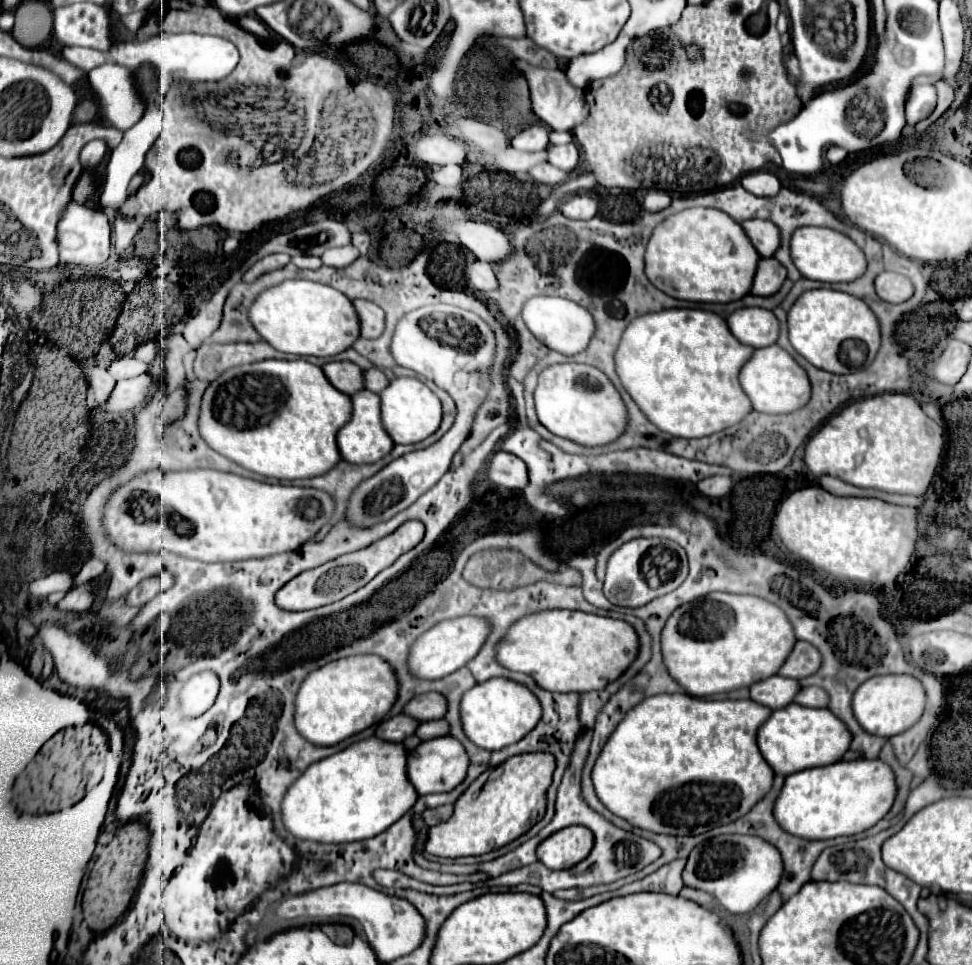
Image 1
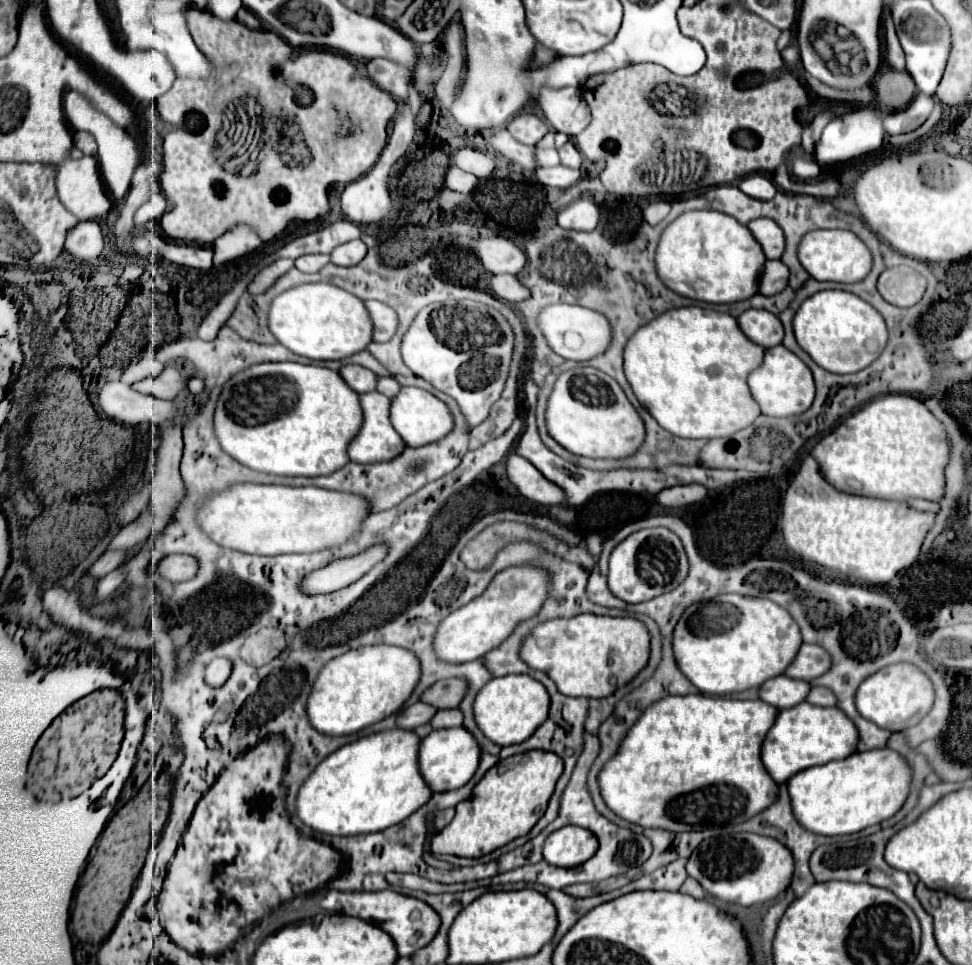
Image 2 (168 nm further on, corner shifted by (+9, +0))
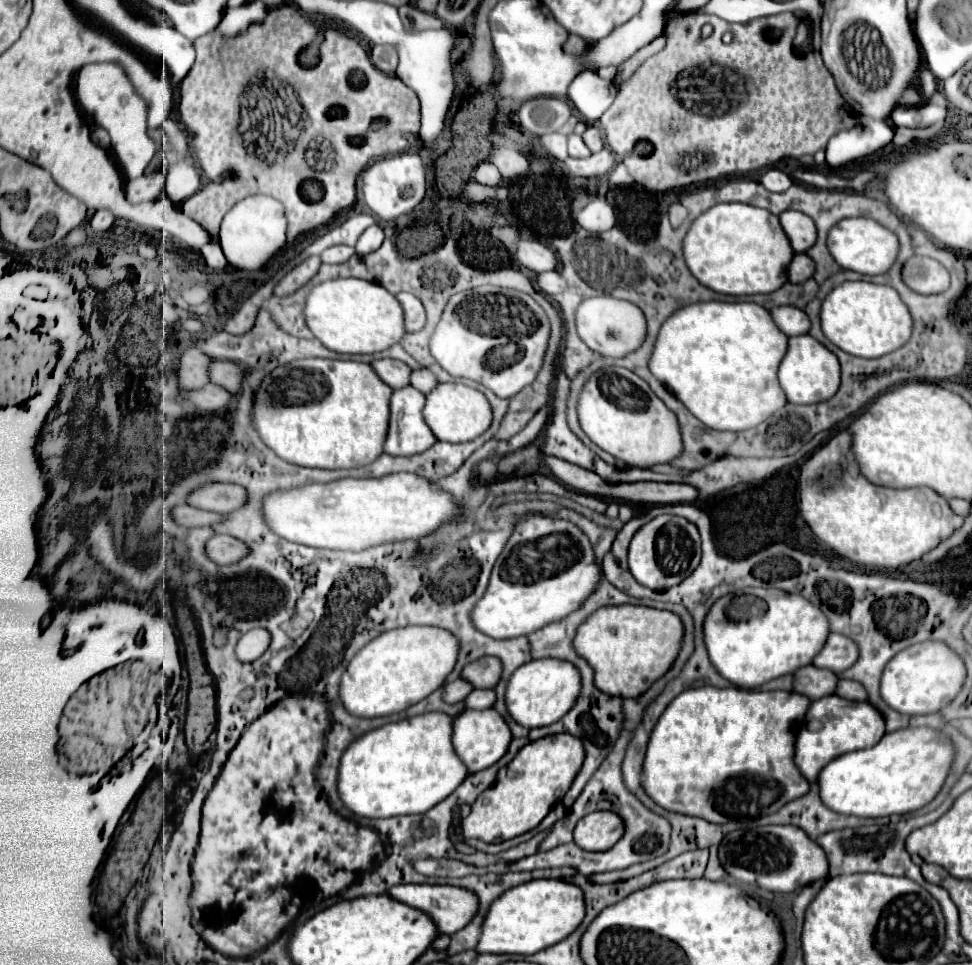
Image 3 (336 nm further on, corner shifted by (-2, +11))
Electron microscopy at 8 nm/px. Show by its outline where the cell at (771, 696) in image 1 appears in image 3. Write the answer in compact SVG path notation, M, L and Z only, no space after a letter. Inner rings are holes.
M806 665L794 671L794 691L806 695L810 701L816 697L826 697L834 693L838 677L828 669L818 669L814 665Z

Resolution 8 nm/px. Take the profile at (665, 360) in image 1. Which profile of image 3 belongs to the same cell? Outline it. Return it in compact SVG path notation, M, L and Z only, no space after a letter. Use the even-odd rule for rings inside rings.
M698 301L672 313L658 331L648 367L652 375L704 425L718 431L744 431L766 421L786 405L786 397L776 381L776 369L784 357L788 337L772 325L768 311L756 303Z

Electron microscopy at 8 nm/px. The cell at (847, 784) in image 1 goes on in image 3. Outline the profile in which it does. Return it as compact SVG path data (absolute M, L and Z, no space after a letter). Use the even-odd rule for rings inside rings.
M906 727L898 729L894 733L886 733L874 747L852 751L836 757L836 761L830 761L818 775L818 787L820 787L820 799L822 803L832 809L834 813L842 815L856 815L856 817L888 817L892 813L910 813L934 799L934 795L940 791L948 769L952 765L952 743L944 733L938 733L928 727Z

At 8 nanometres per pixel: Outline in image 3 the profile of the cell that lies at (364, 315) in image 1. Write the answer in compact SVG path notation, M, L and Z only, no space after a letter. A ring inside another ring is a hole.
M398 293L396 299L400 301L400 307L404 311L404 327L406 331L420 331L426 323L426 313L422 303L410 295L410 293Z

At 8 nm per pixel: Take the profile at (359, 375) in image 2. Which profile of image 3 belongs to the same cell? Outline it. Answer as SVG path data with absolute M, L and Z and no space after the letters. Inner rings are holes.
M376 359L370 363L376 375L392 389L400 389L402 385L408 385L410 369L408 365L396 361L396 359Z

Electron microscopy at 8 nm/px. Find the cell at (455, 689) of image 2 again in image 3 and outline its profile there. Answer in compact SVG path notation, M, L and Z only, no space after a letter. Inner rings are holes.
M480 657L478 661L468 663L460 677L476 689L492 689L500 679L500 661L496 661L496 657Z

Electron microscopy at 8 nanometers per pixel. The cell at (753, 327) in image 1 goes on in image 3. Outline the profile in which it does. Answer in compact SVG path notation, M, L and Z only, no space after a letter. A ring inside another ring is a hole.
M772 307L770 317L776 323L776 327L786 333L788 337L792 335L804 335L810 329L810 319L804 311L794 309L794 307Z

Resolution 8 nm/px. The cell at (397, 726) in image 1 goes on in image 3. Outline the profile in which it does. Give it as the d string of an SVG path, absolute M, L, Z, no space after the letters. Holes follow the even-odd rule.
M456 679L452 683L446 683L444 685L444 691L442 691L442 699L446 703L460 703L474 687L462 679Z

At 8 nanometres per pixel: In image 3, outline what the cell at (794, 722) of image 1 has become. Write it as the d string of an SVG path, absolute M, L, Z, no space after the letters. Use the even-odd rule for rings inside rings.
M826 695L826 697L822 697L822 699L812 701L810 707L808 707L808 711L806 711L806 715L804 715L804 723L802 723L802 727L798 729L798 733L796 733L794 765L798 767L798 771L800 771L810 783L814 783L816 777L818 777L818 773L820 773L820 769L822 769L828 761L832 761L832 759L844 755L844 753L848 753L848 751L860 751L860 749L864 749L864 747L868 749L868 747L876 745L876 743L882 739L884 733L886 733L886 731L884 731L884 719L880 717L880 711L878 711L876 707L868 705L866 701L860 703L860 701L842 699L842 697L838 697L838 695Z

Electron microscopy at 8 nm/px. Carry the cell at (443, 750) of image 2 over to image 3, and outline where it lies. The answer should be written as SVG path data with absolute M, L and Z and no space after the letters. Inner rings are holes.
M466 709L460 715L456 715L452 721L454 751L470 773L476 773L476 771L482 771L486 767L494 765L506 753L510 739L512 739L512 735L510 735L508 725L494 709L484 709L484 711Z

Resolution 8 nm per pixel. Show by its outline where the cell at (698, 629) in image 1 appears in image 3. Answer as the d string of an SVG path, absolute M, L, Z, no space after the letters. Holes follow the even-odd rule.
M744 587L742 595L728 593L720 597L706 613L702 631L714 669L742 689L760 687L770 679L808 665L830 633L824 613L804 597L758 587Z

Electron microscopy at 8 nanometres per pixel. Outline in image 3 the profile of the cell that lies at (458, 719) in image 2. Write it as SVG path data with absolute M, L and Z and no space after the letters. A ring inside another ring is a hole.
M474 689L474 691L464 699L464 703L466 703L466 709L488 709L488 707L492 707L494 699L496 699L496 695L494 695L492 689L484 689L484 691Z

